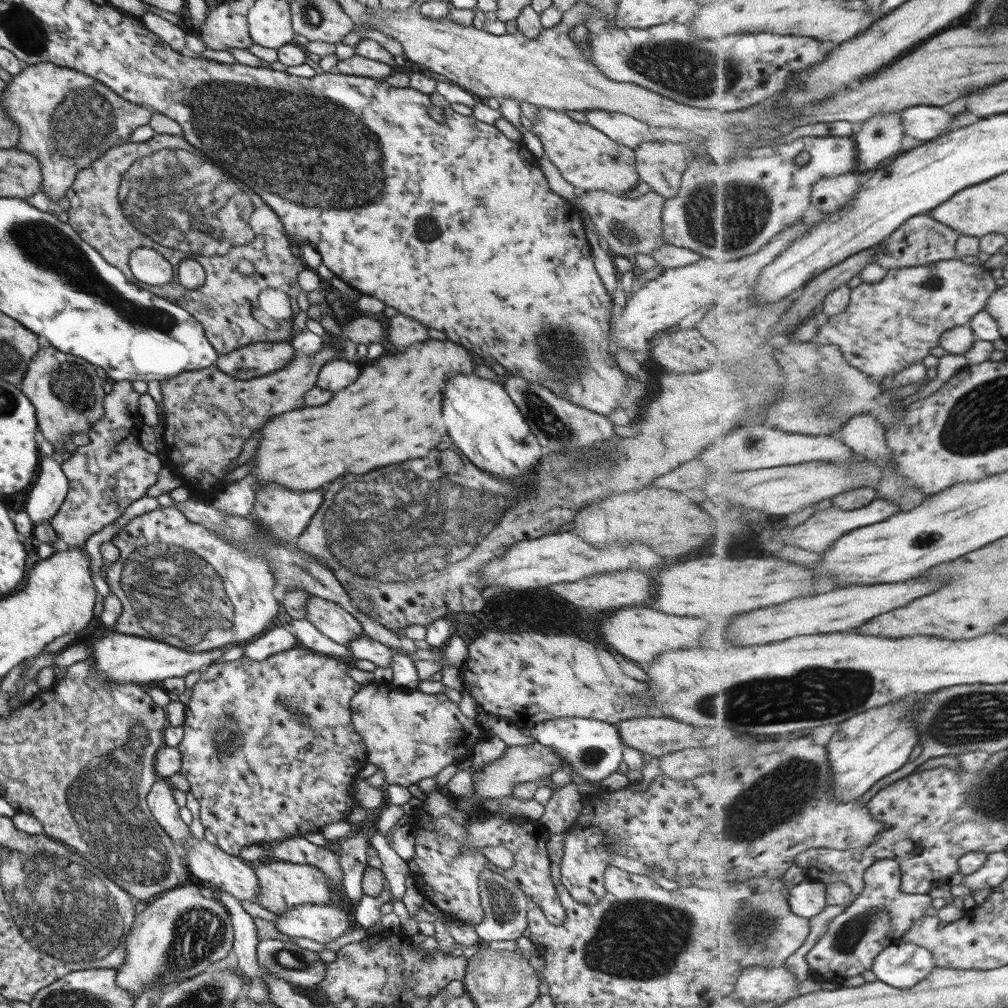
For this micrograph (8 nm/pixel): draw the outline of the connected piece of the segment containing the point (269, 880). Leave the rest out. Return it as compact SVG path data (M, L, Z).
M268 858L264 859L264 863L255 869L255 873L261 890L257 902L275 914L286 912L297 904L326 905L333 900L329 880L317 866L292 864L288 861L276 861Z

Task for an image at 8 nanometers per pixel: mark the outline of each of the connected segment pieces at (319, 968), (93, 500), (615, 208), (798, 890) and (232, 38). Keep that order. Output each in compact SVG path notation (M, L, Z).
M265 939L257 944L257 961L262 970L266 970L282 980L287 980L296 986L313 986L324 980L327 973L327 963L320 959L315 951L301 948L297 943Z
M114 381L113 389L104 397L105 415L95 422L88 432L90 443L79 447L70 455L66 455L61 469L69 480L69 491L58 512L50 522L54 536L68 547L82 547L85 542L105 526L113 524L122 516L126 508L135 500L146 496L150 486L158 482L159 472L164 462L158 454L148 453L139 442L139 430L144 425L142 415L139 413L139 393L132 387L130 381Z
M592 190L579 191L574 206L589 214L599 238L606 241L606 246L613 256L622 255L633 259L636 254L652 255L659 246L668 245L664 239L661 219L664 204L665 199L653 191L632 199L622 198L620 195L604 190Z
M804 880L790 890L788 897L792 910L806 918L817 917L829 905L827 884Z
M226 2L209 9L204 25L195 33L212 50L248 49L253 44L247 17L234 12Z

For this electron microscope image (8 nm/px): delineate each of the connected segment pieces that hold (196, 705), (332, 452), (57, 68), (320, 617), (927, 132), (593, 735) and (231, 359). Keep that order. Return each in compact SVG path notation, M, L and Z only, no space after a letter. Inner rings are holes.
M295 645L291 650L278 652L262 662L240 658L232 662L212 664L201 673L199 682L193 687L190 702L186 704L186 719L183 725L184 736L177 749L181 752L181 769L186 777L189 789L200 803L200 822L205 830L210 830L216 837L220 850L238 856L244 846L261 844L277 838L303 837L310 832L321 832L325 824L346 821L351 812L359 806L352 796L352 785L358 779L358 773L367 765L367 748L360 733L352 724L350 701L362 686L354 682L348 674L350 666L340 662L337 657L324 656L302 645Z
M426 340L416 342L394 356L380 358L374 366L368 366L354 384L340 390L328 404L320 408L302 408L294 412L283 412L267 422L262 428L262 442L258 445L253 458L256 468L249 475L256 474L258 482L254 486L276 482L286 488L312 490L320 488L326 482L332 482L336 476L346 472L370 472L378 466L388 466L412 458L426 458L446 434L442 420L442 388L452 374L472 374L478 366L478 360L462 346L450 340Z
M54 63L26 64L13 78L1 96L1 103L20 127L19 143L14 148L38 157L42 172L40 192L50 198L55 211L58 200L67 194L76 176L84 168L90 168L90 164L96 162L108 148L128 142L132 131L138 126L149 124L151 119L152 114L146 108L118 96L99 80L76 69Z
M312 596L305 604L307 619L338 645L348 645L363 632L362 625L339 604Z
M915 106L902 113L911 144L929 142L952 132L955 114L950 114L942 107Z
M560 718L536 723L530 727L531 736L540 744L555 750L555 753L569 766L572 772L580 775L588 783L600 782L613 772L623 760L625 744L614 724L584 718Z
M300 311L293 318L291 334L284 342L257 341L246 344L228 354L219 355L215 368L238 380L250 380L284 368L297 354L291 342L296 334L307 328L309 317Z

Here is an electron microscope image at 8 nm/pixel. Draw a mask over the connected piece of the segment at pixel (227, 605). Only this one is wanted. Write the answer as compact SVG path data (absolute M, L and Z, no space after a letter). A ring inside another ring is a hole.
M158 507L133 518L125 527L119 529L117 534L112 537L111 542L119 548L120 554L119 559L112 562L107 568L107 584L111 593L120 599L123 609L113 628L112 626L107 628L109 631L113 630L123 635L140 636L147 640L164 641L164 644L176 646L176 648L186 650L186 652L210 652L210 650L230 647L233 643L254 640L258 634L268 628L268 625L273 624L272 620L280 610L279 601L272 593L274 592L275 576L264 553L257 553L250 549L245 551L242 547L229 543L209 528L189 521L177 508Z

